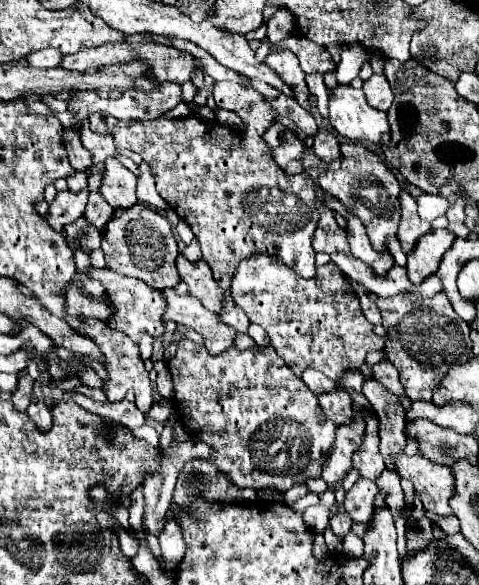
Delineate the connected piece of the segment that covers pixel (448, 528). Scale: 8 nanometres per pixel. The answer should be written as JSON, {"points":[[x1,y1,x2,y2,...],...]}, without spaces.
{"points":[[426,510,425,515,432,523,439,525,446,534,454,535,460,532,459,521,455,516,440,517]]}

